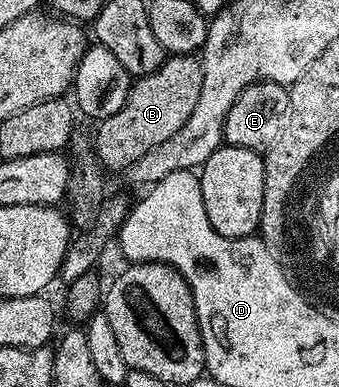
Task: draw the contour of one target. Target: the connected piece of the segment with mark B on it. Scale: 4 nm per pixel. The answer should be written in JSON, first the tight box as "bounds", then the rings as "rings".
{"bounds":[94,54,202,171],"rings":[[[177,54],[168,57],[153,72],[136,77],[126,104],[113,116],[98,123],[99,135],[95,138],[94,153],[108,171],[126,171],[145,152],[169,140],[193,116],[197,96],[201,96],[202,61],[194,54]]]}

